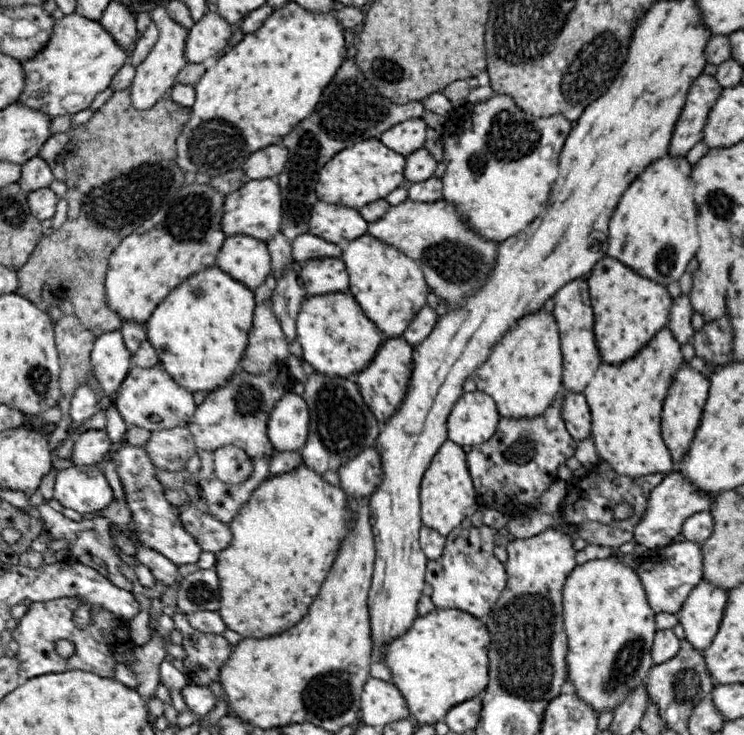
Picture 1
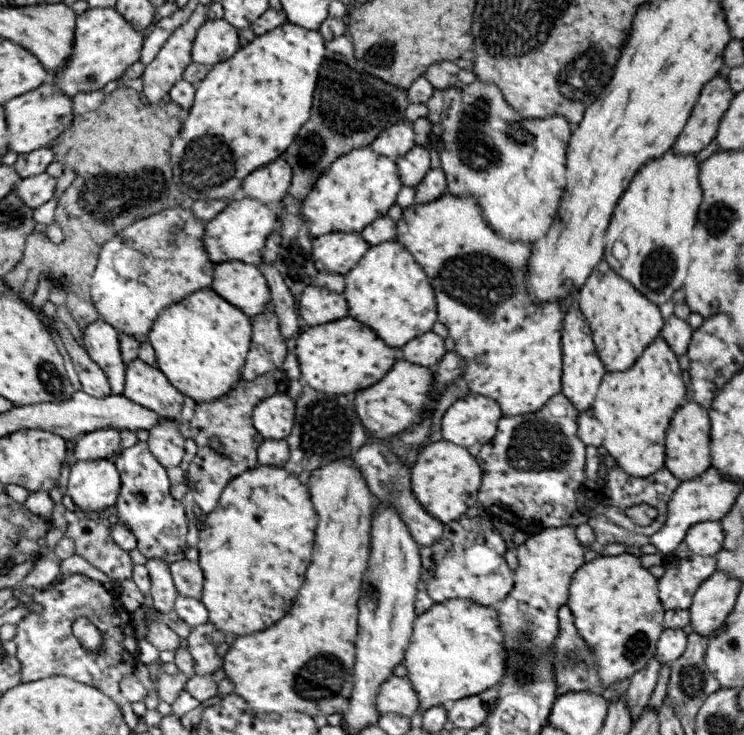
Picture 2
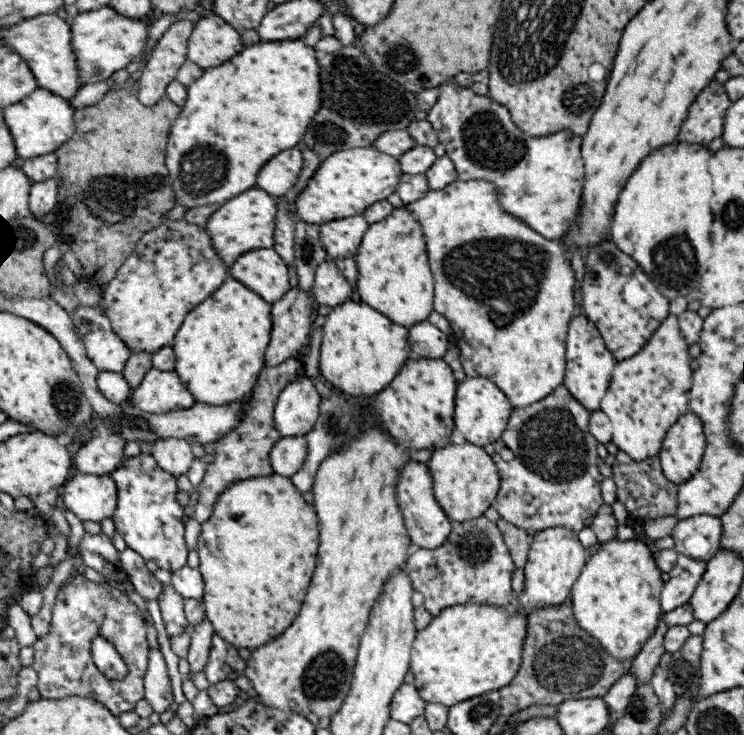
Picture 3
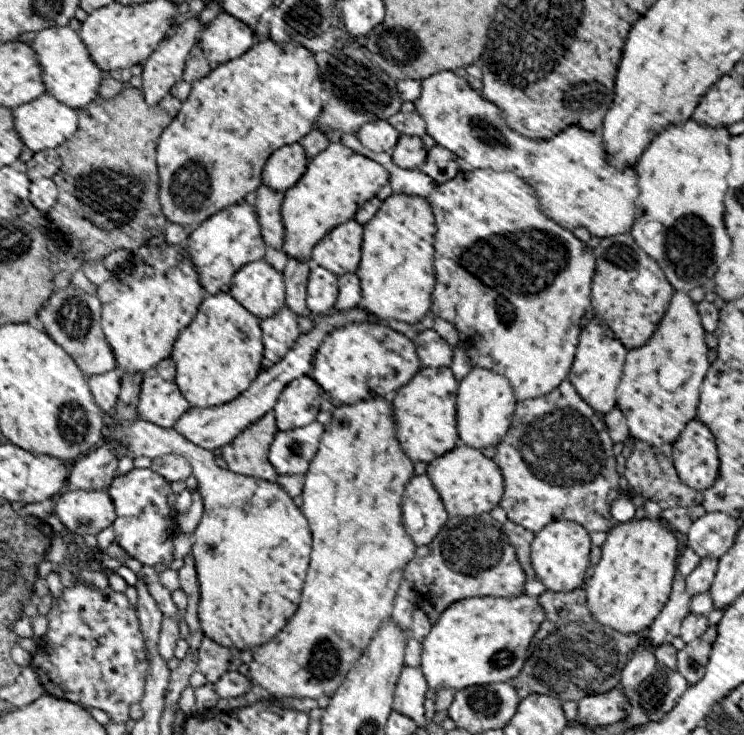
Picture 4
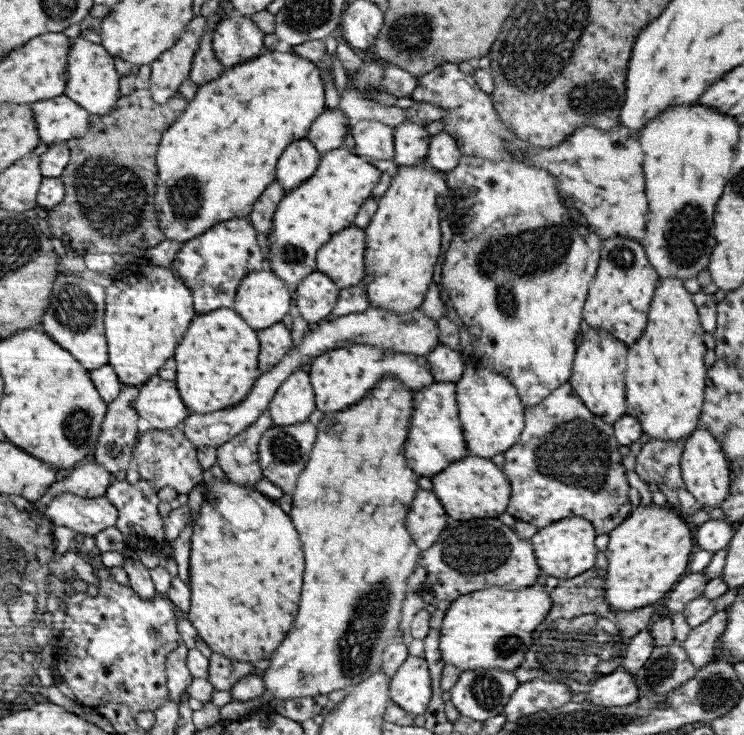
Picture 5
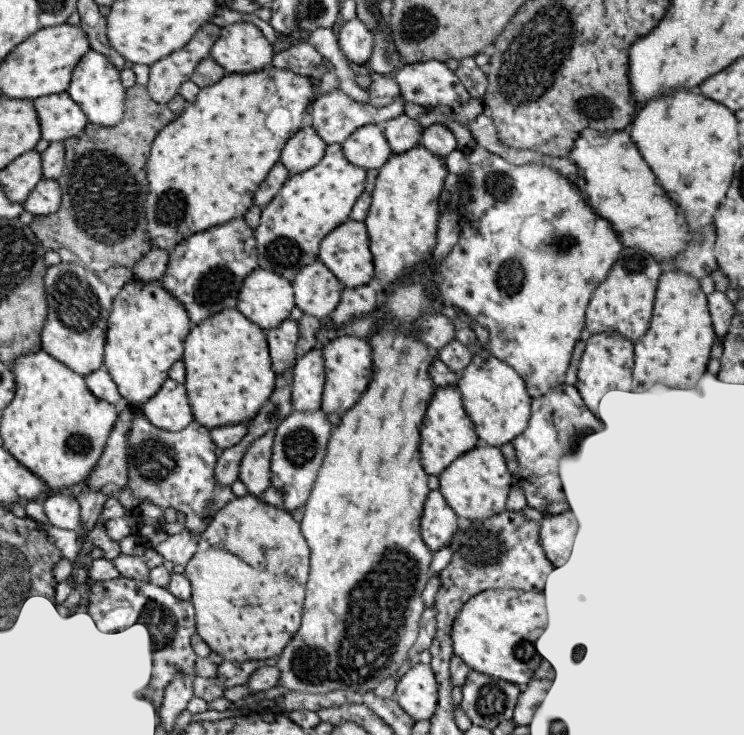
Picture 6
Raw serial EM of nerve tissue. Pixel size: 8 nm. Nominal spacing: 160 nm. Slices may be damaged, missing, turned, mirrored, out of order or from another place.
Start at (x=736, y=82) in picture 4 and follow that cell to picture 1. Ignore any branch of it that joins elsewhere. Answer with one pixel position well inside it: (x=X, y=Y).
(x=689, y=128)

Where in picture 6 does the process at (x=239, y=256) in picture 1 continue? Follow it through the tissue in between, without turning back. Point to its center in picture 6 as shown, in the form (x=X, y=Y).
(x=265, y=299)

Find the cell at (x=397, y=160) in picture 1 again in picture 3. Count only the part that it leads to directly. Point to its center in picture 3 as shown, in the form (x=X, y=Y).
(x=348, y=182)

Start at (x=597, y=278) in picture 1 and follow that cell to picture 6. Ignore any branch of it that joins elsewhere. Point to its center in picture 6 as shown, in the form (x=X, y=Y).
(x=623, y=304)

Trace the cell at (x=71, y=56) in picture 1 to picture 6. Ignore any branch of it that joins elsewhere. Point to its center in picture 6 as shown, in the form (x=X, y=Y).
(x=148, y=22)

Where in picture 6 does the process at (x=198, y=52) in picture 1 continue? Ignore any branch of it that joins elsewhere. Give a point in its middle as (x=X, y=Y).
(x=239, y=49)

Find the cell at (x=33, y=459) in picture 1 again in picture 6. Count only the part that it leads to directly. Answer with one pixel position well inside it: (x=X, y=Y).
(x=0, y=478)

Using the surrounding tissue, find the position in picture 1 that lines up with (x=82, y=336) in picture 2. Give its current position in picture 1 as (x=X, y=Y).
(x=87, y=349)

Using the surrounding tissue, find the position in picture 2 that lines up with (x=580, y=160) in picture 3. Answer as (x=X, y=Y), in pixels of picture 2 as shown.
(x=580, y=156)

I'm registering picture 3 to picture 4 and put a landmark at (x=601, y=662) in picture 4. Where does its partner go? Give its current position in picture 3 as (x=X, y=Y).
(x=595, y=664)

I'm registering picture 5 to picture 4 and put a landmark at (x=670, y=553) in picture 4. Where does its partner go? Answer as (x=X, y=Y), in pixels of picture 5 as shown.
(x=671, y=552)

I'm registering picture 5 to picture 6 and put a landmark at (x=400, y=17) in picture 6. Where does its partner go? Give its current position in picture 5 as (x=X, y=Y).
(x=404, y=13)

